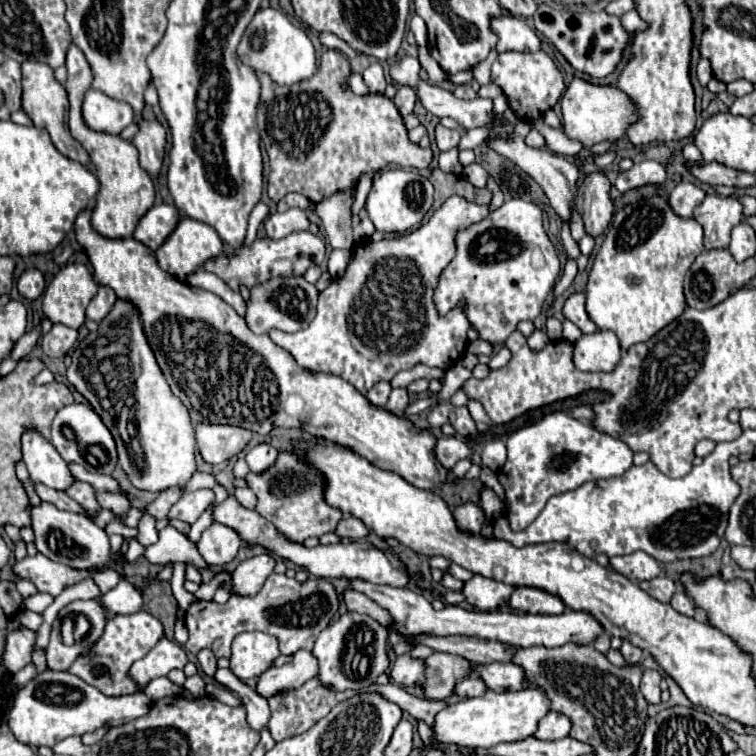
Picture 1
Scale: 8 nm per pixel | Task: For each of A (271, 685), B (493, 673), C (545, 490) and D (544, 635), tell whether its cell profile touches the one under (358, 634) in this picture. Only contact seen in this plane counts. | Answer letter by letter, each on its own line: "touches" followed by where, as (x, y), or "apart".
A: touches (317, 662)
B: apart
C: apart
D: touches (387, 638)

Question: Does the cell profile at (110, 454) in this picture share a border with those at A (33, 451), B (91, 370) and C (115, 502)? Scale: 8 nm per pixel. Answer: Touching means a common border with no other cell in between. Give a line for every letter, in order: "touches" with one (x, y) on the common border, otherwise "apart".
A: touches (58, 452)
B: touches (108, 430)
C: touches (87, 469)

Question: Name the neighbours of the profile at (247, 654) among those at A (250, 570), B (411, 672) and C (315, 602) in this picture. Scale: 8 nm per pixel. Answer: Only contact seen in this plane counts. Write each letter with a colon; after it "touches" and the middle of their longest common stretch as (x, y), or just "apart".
A: apart
B: apart
C: touches (255, 630)

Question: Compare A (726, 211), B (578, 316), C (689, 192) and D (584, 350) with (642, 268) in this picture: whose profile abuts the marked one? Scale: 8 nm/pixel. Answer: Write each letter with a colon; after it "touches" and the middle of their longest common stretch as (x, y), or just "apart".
A: touches (702, 231)
B: touches (586, 310)
C: touches (672, 209)
D: touches (615, 334)

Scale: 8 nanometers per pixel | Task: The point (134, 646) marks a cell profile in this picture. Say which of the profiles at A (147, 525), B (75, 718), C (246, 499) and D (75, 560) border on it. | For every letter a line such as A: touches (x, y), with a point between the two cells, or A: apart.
A: apart
B: touches (98, 688)
C: apart
D: apart

